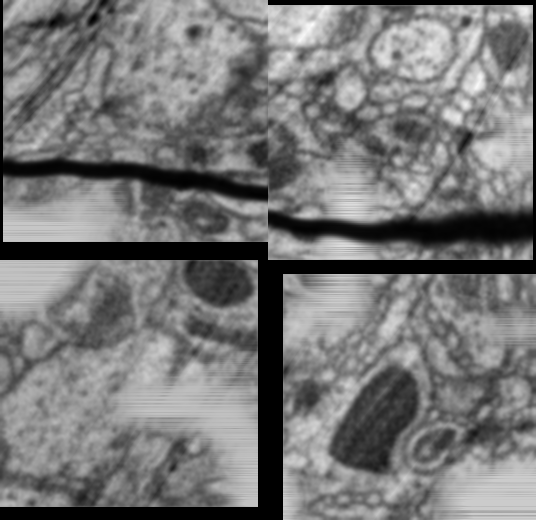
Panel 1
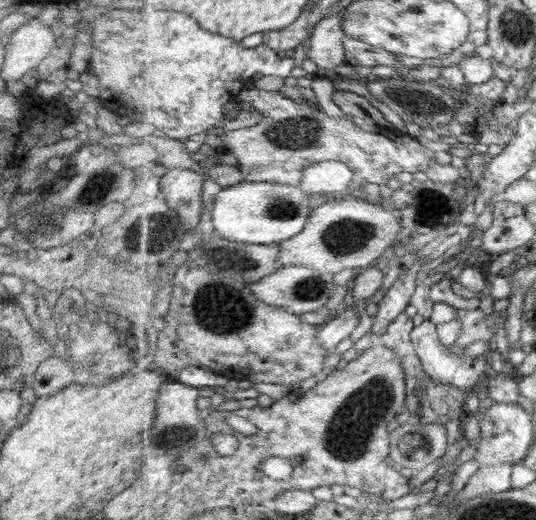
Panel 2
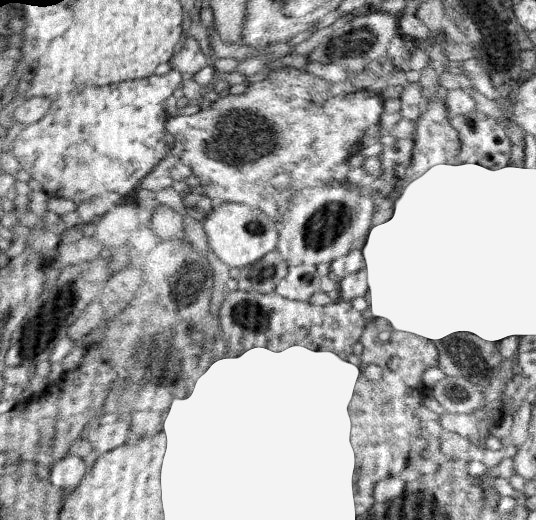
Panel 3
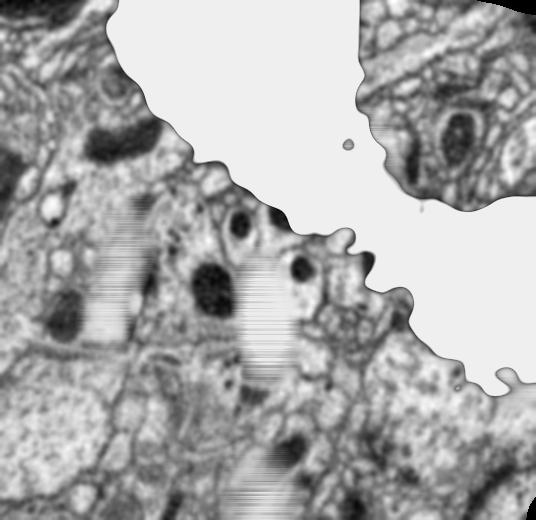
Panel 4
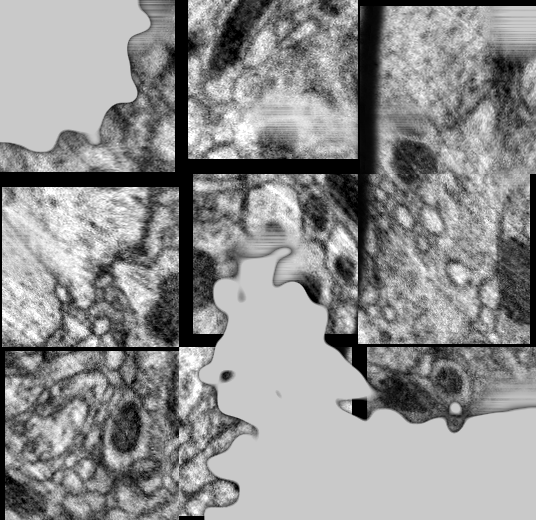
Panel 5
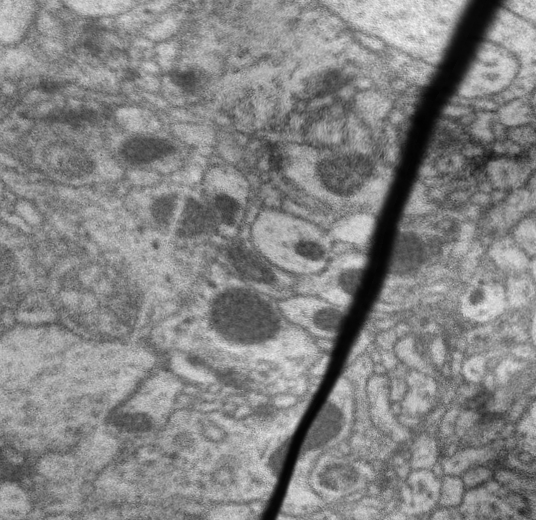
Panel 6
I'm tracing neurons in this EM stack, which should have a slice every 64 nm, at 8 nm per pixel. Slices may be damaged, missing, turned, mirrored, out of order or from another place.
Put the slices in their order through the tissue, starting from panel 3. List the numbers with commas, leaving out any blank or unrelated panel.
3, 5, 4, 2, 6, 1

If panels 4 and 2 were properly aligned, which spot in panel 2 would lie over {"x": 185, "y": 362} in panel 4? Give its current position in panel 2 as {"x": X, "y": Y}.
{"x": 146, "y": 320}

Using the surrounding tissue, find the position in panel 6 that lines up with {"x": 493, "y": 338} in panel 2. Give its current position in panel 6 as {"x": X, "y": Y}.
{"x": 434, "y": 415}

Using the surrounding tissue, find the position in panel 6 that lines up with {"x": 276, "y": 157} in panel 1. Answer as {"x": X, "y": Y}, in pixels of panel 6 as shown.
{"x": 349, "y": 158}

